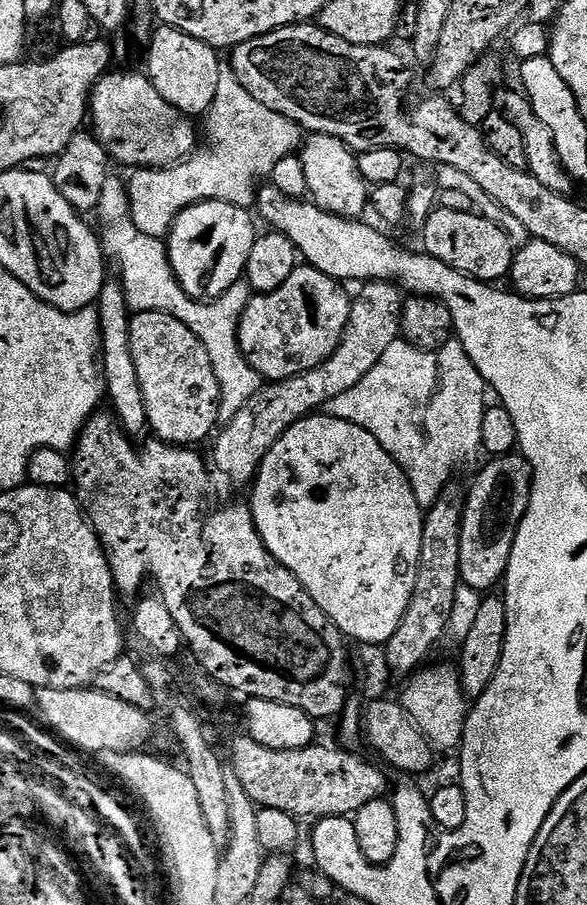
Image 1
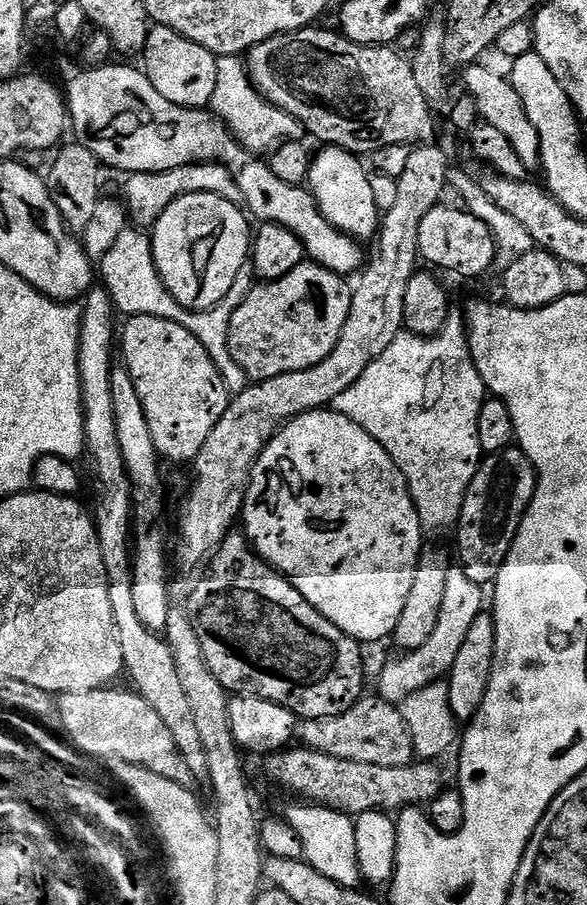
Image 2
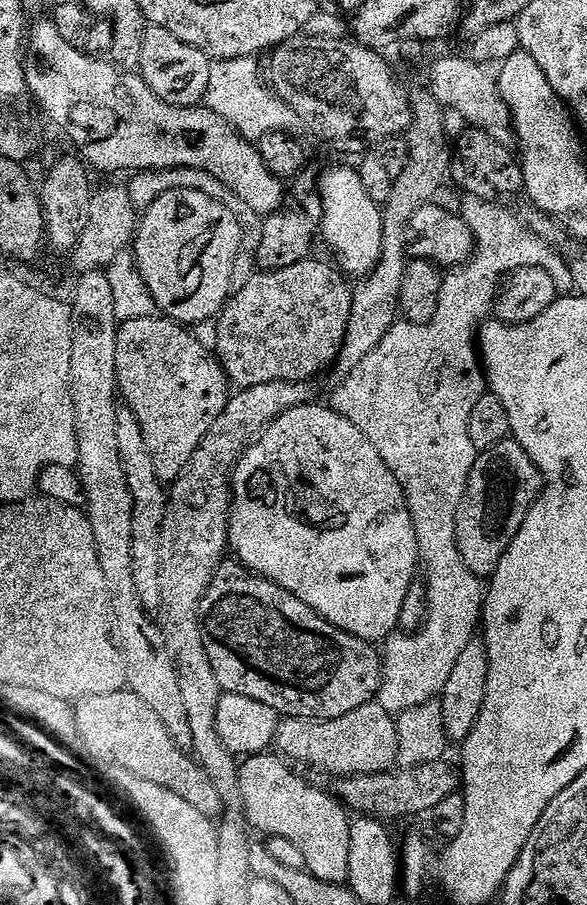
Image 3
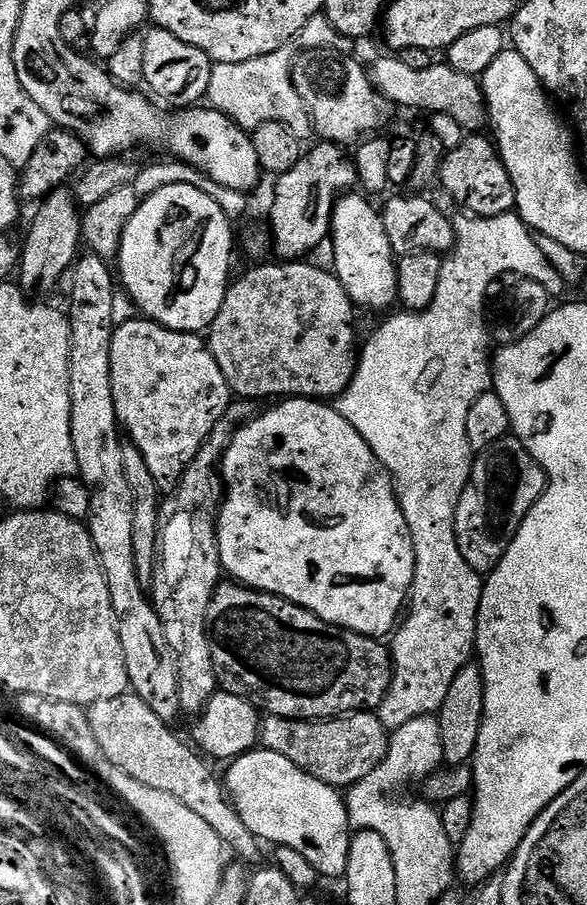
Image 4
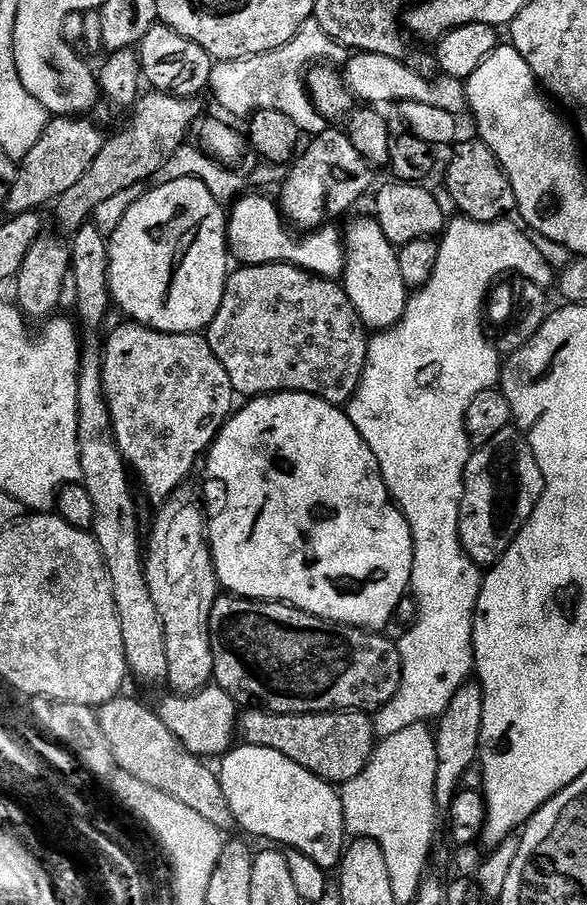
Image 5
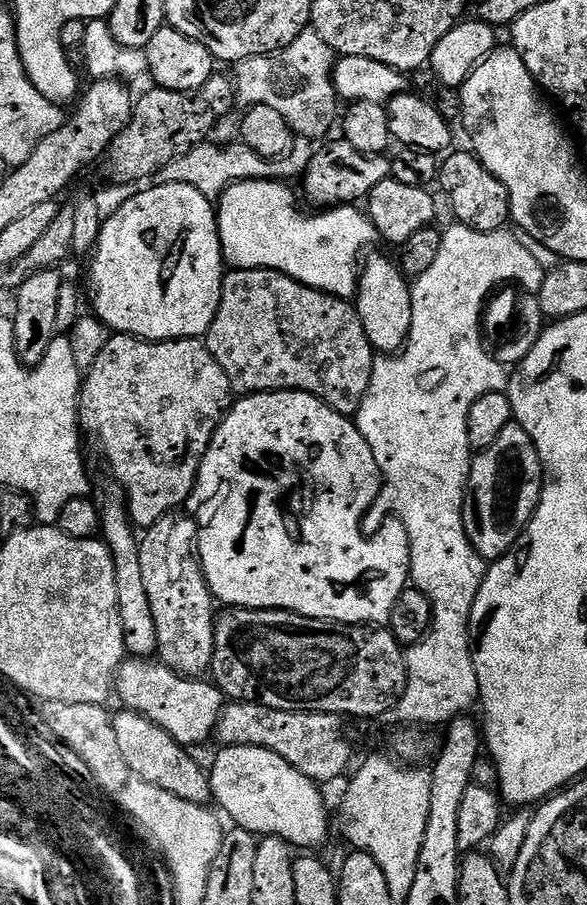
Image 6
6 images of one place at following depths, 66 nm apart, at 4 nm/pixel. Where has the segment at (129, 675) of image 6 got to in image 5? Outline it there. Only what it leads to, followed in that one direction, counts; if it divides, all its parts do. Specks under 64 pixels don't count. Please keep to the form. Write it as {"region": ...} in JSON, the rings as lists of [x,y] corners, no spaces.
{"region":[[[209,686],[189,696],[168,694],[158,707],[158,715],[166,730],[170,730],[170,734],[174,734],[174,738],[178,738],[178,742],[182,742],[182,746],[195,756],[220,758],[224,753],[231,752],[237,743],[238,705],[221,688]]]}

